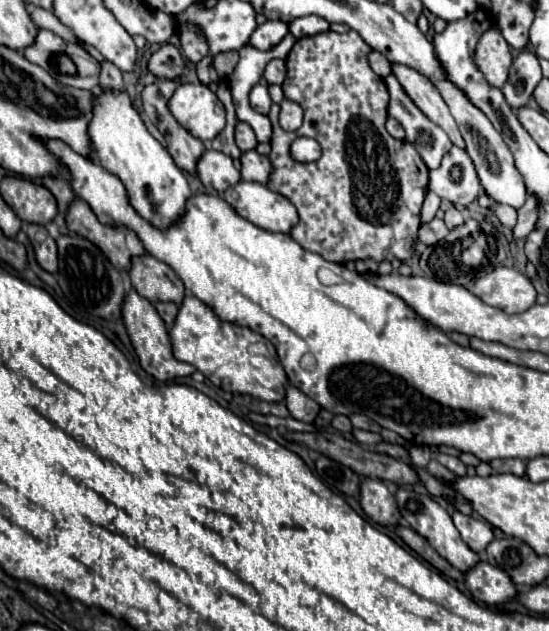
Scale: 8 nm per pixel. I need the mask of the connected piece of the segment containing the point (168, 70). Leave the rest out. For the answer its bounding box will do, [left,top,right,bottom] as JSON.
[149,45,185,79]

